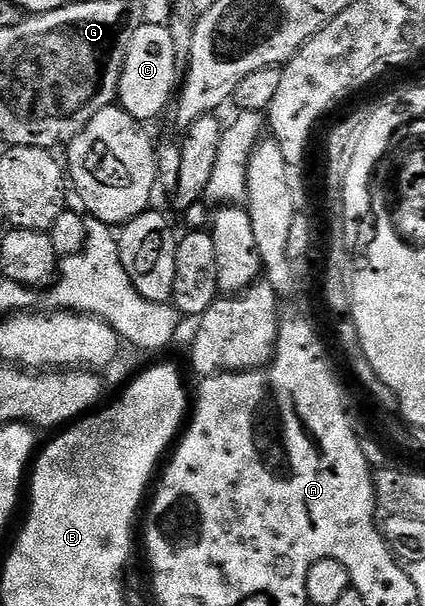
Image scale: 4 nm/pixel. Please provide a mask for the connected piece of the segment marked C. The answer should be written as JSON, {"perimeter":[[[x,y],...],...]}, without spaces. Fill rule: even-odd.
{"perimeter":[[[144,22],[140,24],[139,29],[127,41],[127,53],[121,70],[121,82],[117,97],[118,107],[125,109],[132,118],[140,122],[157,119],[166,110],[167,103],[170,100],[172,103],[173,97],[176,95],[177,77],[180,72],[181,69],[177,66],[177,54],[173,50],[173,34],[170,27],[166,23],[150,24],[150,22]]]}

